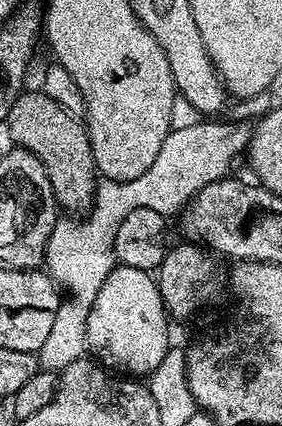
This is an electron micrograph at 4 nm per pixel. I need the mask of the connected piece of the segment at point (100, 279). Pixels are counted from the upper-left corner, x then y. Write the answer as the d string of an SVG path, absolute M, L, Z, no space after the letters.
M198 121L202 123L190 123L187 127L175 126L164 137L164 145L160 145L160 153L156 153L156 161L140 173L132 181L118 183L115 179L103 178L94 190L93 206L90 207L88 214L77 223L77 218L62 217L58 224L52 229L52 233L46 242L46 258L44 260L45 270L48 272L55 284L67 287L74 296L70 300L59 302L56 321L52 324L52 330L48 333L47 340L38 350L37 355L41 363L41 370L61 373L72 361L83 358L87 354L86 345L86 318L93 307L96 293L100 293L100 285L109 277L111 271L116 266L114 258L114 242L116 241L116 229L120 229L120 221L132 213L132 209L137 207L156 207L163 212L181 212L186 204L194 198L204 185L212 185L212 181L225 179L231 174L230 166L234 163L234 158L238 154L243 154L244 149L249 148L250 138L254 136L254 127L246 123L214 123L218 121Z

